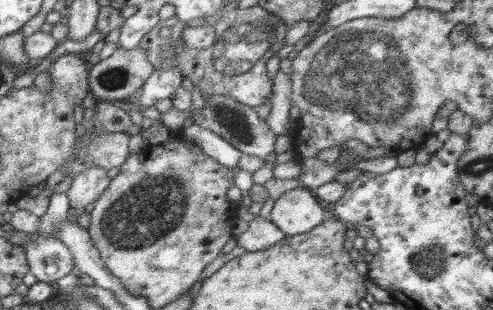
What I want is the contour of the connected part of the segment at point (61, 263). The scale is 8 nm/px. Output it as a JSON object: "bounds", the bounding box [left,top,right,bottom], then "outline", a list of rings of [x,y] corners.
{"bounds":[23,237,75,283],"outline":[[[37,237],[23,245],[29,273],[38,282],[55,283],[71,273],[75,264],[72,253],[55,237]]]}

